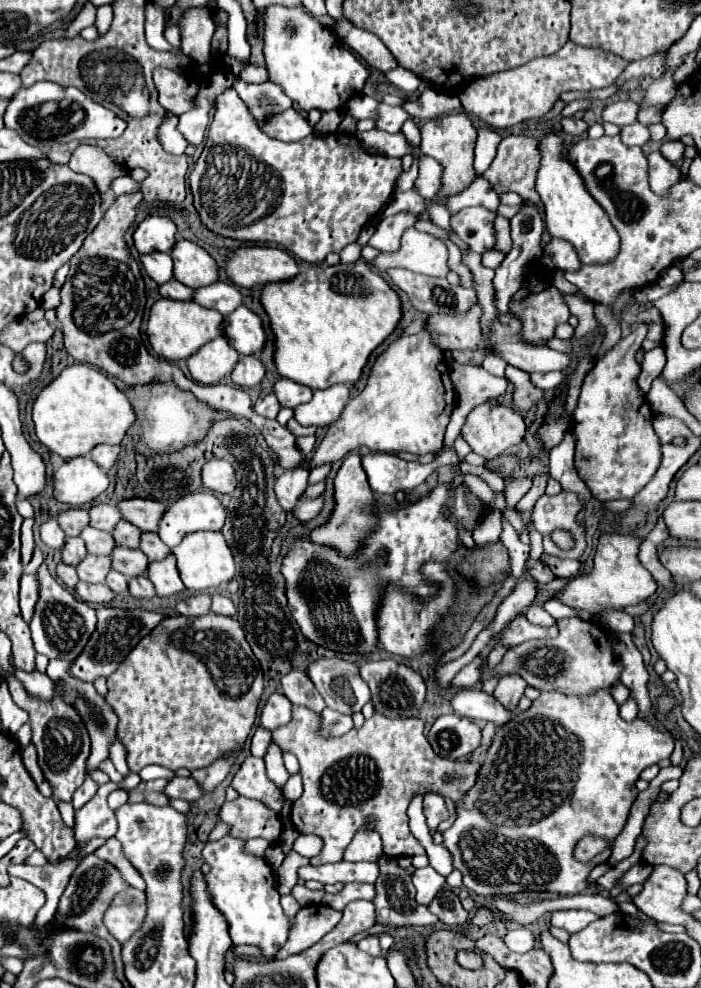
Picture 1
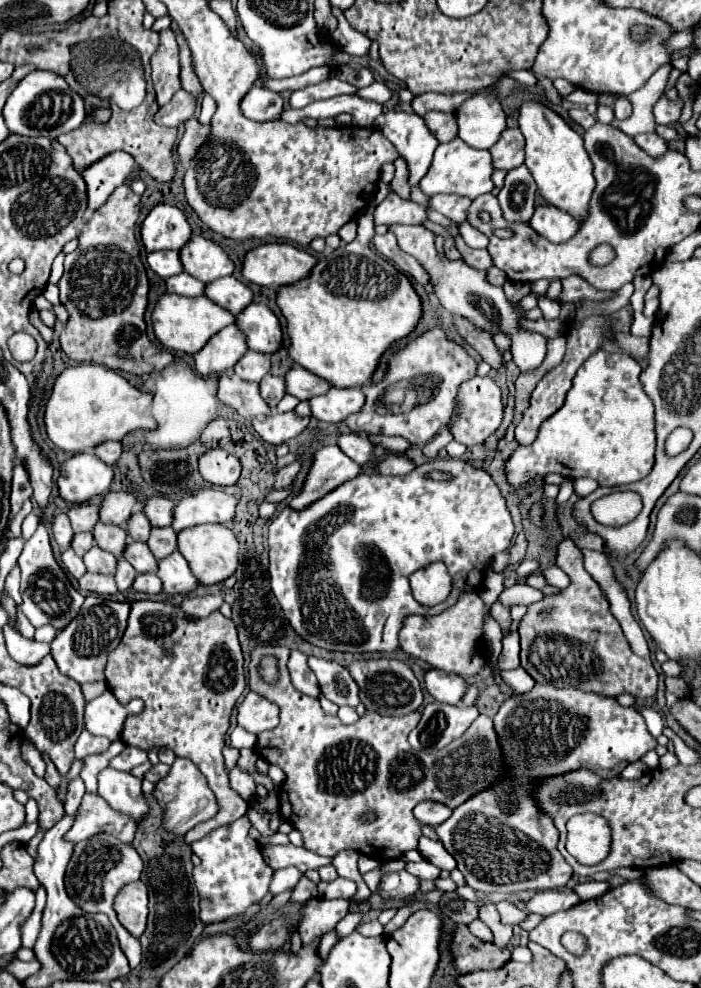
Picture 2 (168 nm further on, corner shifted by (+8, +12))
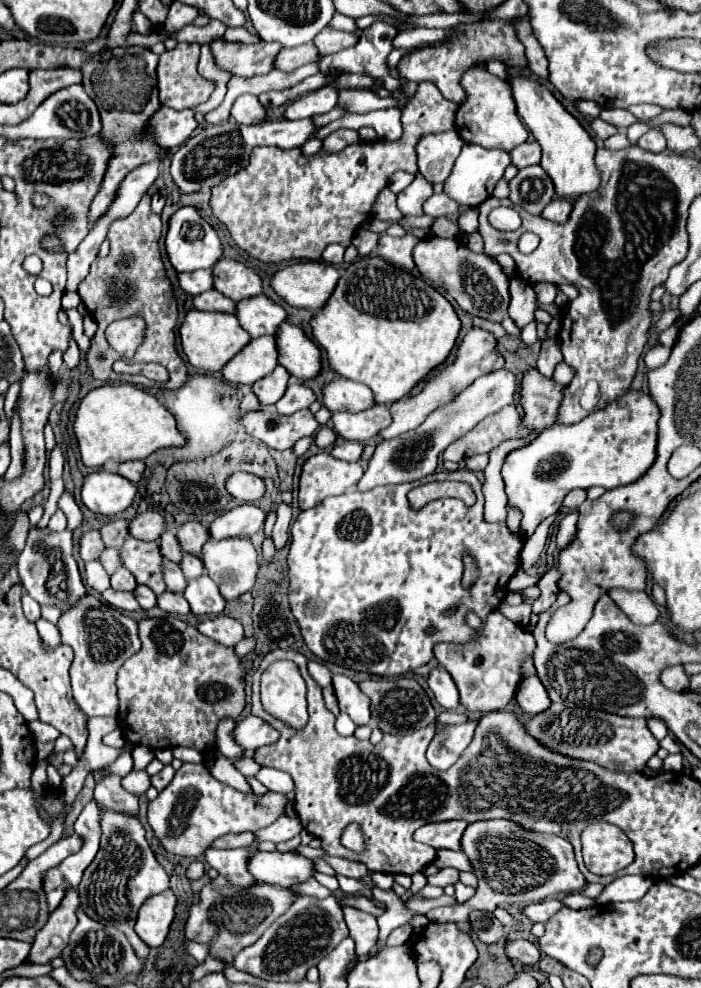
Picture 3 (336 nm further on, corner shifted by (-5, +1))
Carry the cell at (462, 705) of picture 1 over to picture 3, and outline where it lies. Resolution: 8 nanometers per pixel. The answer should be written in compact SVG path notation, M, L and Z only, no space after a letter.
M435 667L431 673L429 673L429 689L433 691L437 703L443 707L443 709L457 709L461 703L459 703L459 691L451 679L451 675L443 669L443 667Z

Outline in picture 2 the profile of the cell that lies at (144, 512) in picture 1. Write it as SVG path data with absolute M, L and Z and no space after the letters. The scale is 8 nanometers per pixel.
M160 496L150 498L144 506L144 514L148 516L150 524L156 526L156 528L170 526L172 520L174 520L172 512L174 512L174 502L168 500L168 498L160 498Z

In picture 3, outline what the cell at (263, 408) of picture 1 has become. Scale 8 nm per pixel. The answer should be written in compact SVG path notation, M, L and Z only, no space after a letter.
M291 381L287 385L287 391L285 395L275 403L275 411L279 415L293 415L295 411L301 411L301 409L307 409L311 403L315 401L315 395L311 389L303 387L299 381Z

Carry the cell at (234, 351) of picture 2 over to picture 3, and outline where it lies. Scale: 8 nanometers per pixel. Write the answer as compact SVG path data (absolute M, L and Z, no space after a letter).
M265 335L251 339L223 369L225 381L235 385L253 385L257 379L269 375L277 365L275 339Z

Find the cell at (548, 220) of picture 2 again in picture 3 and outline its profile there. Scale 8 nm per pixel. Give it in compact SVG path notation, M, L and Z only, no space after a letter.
M555 197L555 199L543 209L541 217L543 217L543 219L549 219L549 221L553 221L553 223L567 223L567 219L569 219L569 215L571 215L571 209L573 209L573 205L571 205L567 199Z

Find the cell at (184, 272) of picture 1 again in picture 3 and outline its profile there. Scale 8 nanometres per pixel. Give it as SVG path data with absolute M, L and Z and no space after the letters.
M221 257L213 265L213 289L221 291L233 301L239 301L261 293L261 277L243 263Z

